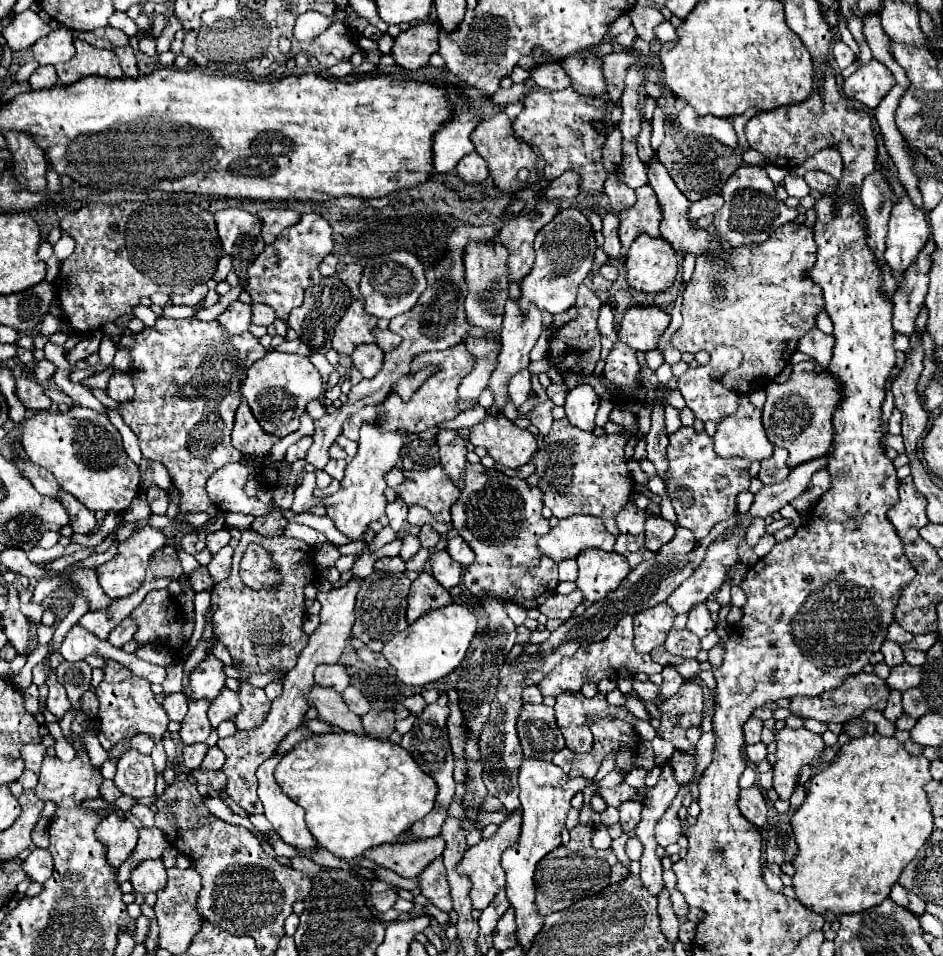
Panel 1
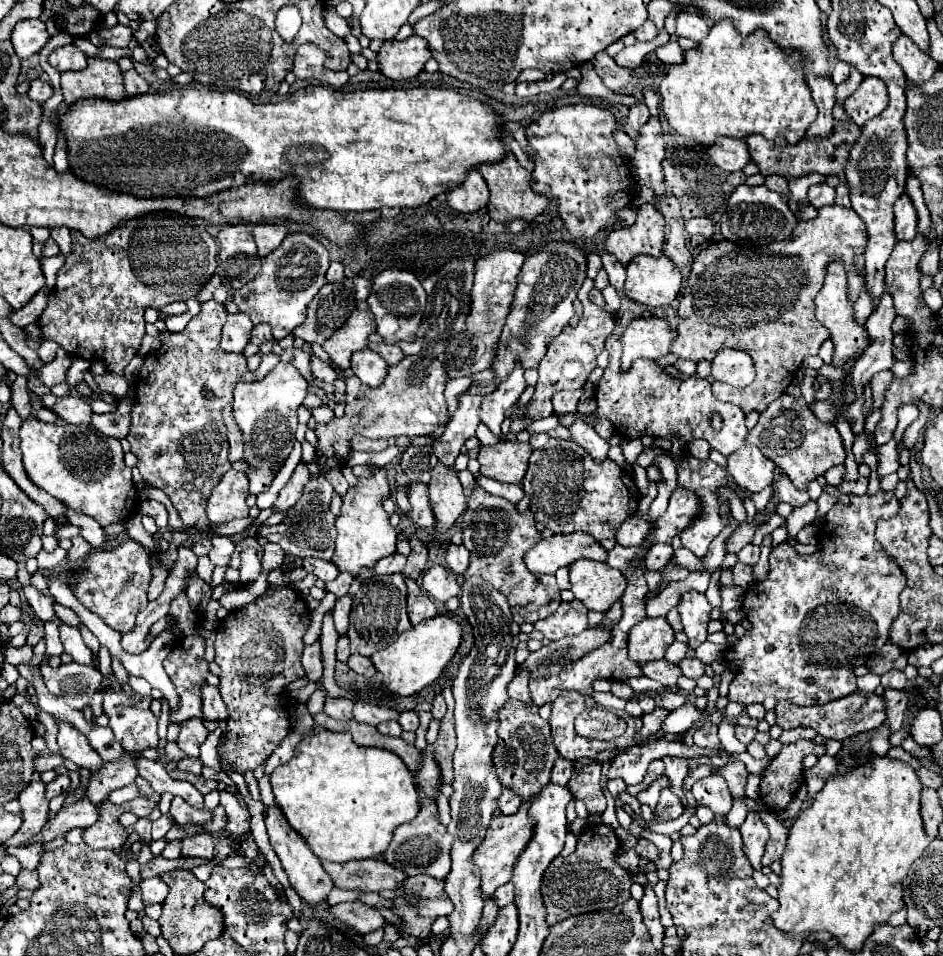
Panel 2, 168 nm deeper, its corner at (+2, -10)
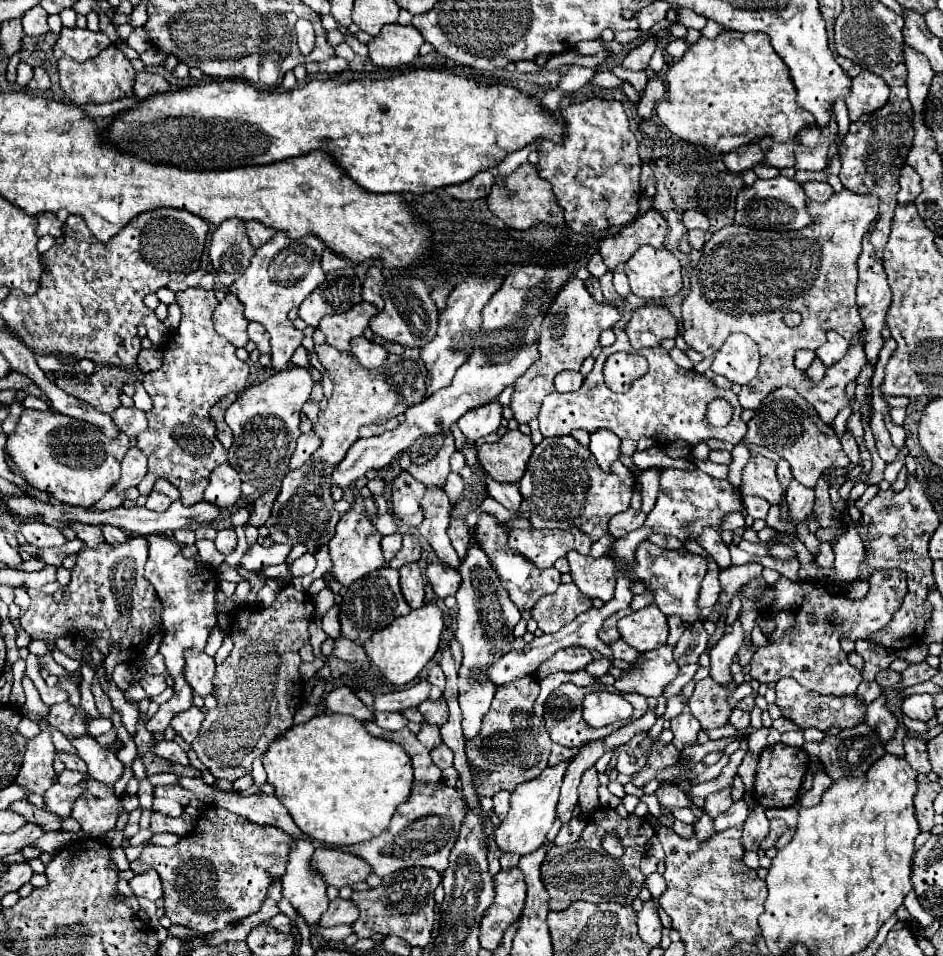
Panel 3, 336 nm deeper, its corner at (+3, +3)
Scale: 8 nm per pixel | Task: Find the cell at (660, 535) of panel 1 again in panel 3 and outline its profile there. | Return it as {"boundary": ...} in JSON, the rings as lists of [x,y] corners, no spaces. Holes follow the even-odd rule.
{"boundary":[[[649,540],[639,544],[637,549],[637,561],[635,567],[631,569],[633,579],[643,579],[647,581],[647,589],[655,595],[655,605],[665,613],[665,615],[679,615],[685,623],[695,623],[699,619],[699,591],[701,591],[701,581],[707,573],[707,561],[699,555],[694,555],[685,548],[680,550],[663,549]]]}

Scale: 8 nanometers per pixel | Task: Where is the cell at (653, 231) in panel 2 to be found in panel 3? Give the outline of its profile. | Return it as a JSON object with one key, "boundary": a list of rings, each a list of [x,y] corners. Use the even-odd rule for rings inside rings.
{"boundary":[[[649,209],[647,213],[633,219],[633,223],[625,225],[615,235],[607,235],[601,239],[599,253],[603,255],[603,261],[609,269],[613,269],[619,263],[629,261],[629,257],[641,247],[641,245],[653,245],[663,247],[667,233],[667,221],[657,209]]]}

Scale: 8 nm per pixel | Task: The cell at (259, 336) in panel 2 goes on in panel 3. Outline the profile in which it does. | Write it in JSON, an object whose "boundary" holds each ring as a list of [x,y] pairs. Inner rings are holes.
{"boundary":[[[255,321],[249,323],[249,339],[257,345],[257,349],[261,353],[269,353],[271,351],[271,347],[269,347],[269,333],[265,331],[265,327],[261,323],[255,323]]]}

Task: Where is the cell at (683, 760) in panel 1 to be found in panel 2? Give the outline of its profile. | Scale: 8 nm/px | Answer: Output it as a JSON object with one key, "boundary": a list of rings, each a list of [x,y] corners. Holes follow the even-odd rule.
{"boundary":[[[718,774],[696,780],[692,786],[692,794],[700,806],[708,806],[716,816],[726,816],[734,802],[726,780]]]}

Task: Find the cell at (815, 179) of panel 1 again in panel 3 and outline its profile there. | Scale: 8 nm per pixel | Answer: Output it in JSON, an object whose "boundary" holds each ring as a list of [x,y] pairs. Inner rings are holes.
{"boundary":[[[819,181],[805,183],[803,185],[803,191],[813,201],[827,201],[833,195],[833,187],[829,183],[819,183]]]}

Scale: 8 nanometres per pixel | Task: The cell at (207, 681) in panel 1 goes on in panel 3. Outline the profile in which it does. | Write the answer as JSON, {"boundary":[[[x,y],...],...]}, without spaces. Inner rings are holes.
{"boundary":[[[149,535],[149,559],[145,565],[145,577],[155,587],[163,611],[163,641],[159,647],[159,653],[165,659],[167,673],[173,677],[173,697],[159,706],[159,711],[151,717],[147,723],[147,729],[153,733],[163,733],[171,719],[193,707],[193,689],[189,687],[183,671],[185,671],[185,651],[203,651],[207,645],[207,639],[215,627],[215,591],[217,591],[217,579],[215,571],[211,571],[207,565],[203,565],[199,559],[185,559],[181,555],[181,549],[175,541],[163,537],[163,535]]]}

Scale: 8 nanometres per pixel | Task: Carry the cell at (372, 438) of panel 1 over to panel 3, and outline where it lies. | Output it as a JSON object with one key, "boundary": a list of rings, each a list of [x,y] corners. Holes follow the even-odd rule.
{"boundary":[[[357,495],[351,503],[351,509],[347,513],[343,513],[337,523],[337,533],[329,541],[329,553],[331,553],[331,561],[333,561],[331,573],[341,585],[351,585],[355,579],[359,579],[379,567],[385,567],[381,547],[379,547],[379,541],[383,535],[373,525],[373,517],[377,517],[375,497]]]}

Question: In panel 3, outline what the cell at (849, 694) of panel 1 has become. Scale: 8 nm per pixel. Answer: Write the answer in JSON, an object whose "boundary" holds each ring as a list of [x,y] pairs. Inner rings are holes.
{"boundary":[[[779,679],[775,685],[777,691],[777,701],[775,705],[781,709],[783,717],[791,719],[793,723],[797,723],[801,729],[807,727],[817,727],[821,731],[827,731],[829,727],[853,727],[857,723],[865,721],[867,715],[867,705],[857,697],[857,695],[843,695],[843,697],[833,697],[833,695],[817,695],[815,691],[805,691],[805,687],[801,687],[795,679]]]}

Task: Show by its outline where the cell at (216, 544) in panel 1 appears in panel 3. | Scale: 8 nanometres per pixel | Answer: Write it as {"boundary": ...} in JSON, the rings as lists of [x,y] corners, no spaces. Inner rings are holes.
{"boundary":[[[219,529],[217,531],[217,537],[215,537],[217,551],[221,551],[223,555],[229,555],[229,553],[233,553],[235,545],[237,545],[237,535],[233,529]]]}

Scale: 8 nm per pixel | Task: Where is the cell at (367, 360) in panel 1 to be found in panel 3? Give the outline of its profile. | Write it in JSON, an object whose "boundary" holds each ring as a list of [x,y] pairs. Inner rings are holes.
{"boundary":[[[355,337],[351,341],[351,353],[357,357],[361,367],[365,369],[377,369],[387,359],[387,351],[375,341],[365,339],[365,337]]]}

